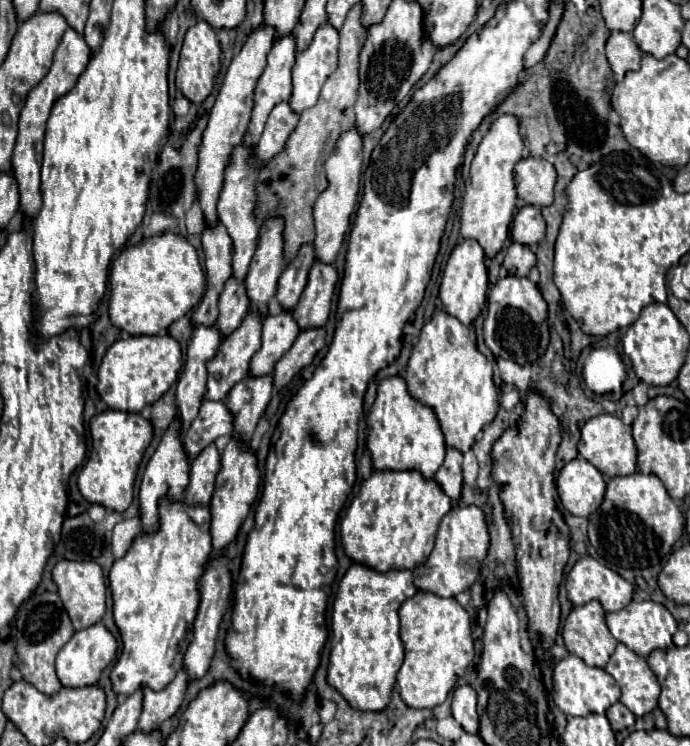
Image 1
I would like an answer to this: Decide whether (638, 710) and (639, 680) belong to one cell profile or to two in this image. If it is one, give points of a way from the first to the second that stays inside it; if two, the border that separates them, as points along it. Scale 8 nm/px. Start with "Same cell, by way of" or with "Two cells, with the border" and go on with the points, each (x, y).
Same cell, by way of (630, 698)

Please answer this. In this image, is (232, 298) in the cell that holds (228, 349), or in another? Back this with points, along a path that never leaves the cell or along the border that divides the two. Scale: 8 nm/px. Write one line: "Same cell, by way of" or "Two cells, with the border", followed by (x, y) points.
Two cells, with the border (222, 337), (238, 328), (246, 313), (249, 313), (251, 309)

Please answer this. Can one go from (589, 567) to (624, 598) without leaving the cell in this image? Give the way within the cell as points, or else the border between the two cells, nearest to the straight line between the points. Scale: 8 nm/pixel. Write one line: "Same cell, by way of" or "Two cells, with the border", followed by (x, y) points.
Same cell, by way of (609, 574), (616, 595)

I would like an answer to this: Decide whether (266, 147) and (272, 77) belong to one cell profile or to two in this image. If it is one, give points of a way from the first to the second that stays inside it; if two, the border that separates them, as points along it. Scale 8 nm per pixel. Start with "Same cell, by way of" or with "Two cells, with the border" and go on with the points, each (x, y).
Two cells, with the border (256, 145), (263, 133), (265, 122), (267, 122), (271, 110), (277, 104), (289, 101)

